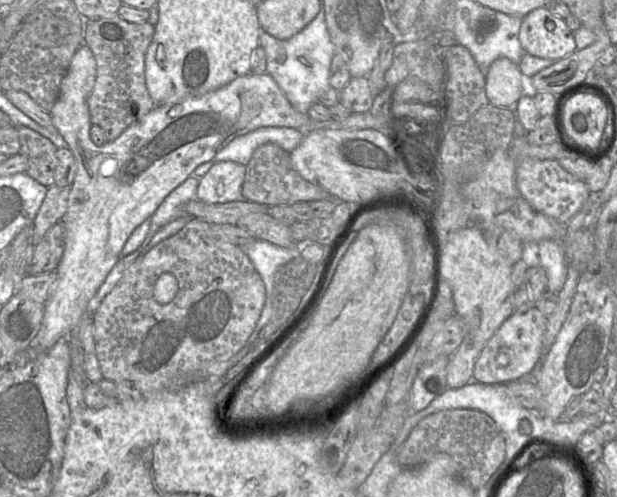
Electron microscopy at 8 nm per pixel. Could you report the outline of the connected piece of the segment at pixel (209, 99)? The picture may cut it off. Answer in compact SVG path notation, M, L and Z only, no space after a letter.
M83 44L74 54L64 75L59 96L49 114L57 131L66 141L76 161L76 174L68 196L68 207L61 219L64 227L64 253L56 270L57 281L44 303L42 325L32 340L29 350L42 353L78 327L90 299L97 293L107 275L121 258L123 246L133 230L149 220L168 194L191 176L200 164L212 160L232 139L261 127L288 127L303 133L318 129L362 130L373 129L394 133L395 120L379 120L370 111L351 114L345 120L317 122L307 114L297 111L288 101L278 84L268 73L248 73L230 83L197 97L190 97L173 104L155 106L121 135L104 145L95 145L90 138L88 97L95 85L97 65L91 49Z

